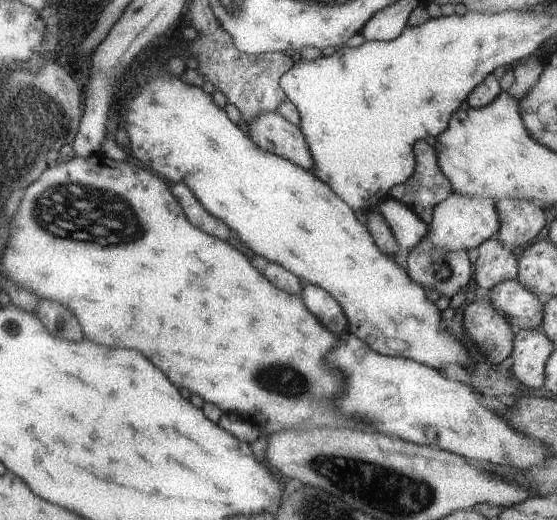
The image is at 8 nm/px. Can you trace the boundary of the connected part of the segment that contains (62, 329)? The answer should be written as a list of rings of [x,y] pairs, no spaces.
[[[40,299],[35,314],[49,335],[62,340],[69,339],[70,342],[81,341],[82,333],[77,318],[61,304]]]

